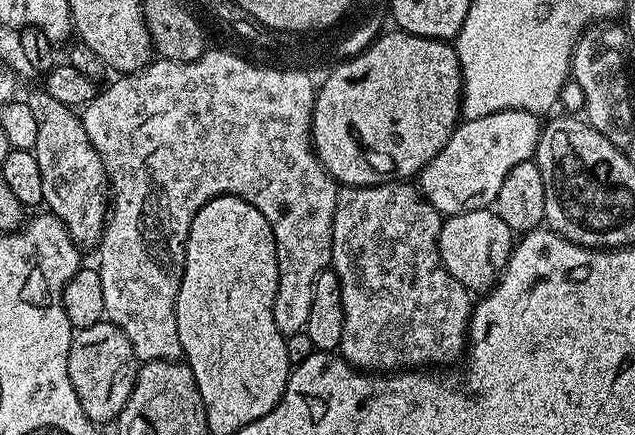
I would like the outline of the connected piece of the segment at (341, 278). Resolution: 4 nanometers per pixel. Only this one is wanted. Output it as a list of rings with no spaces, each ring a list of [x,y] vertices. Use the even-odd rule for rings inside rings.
[[[397,179],[391,183],[382,185],[358,185],[355,187],[344,187],[337,192],[336,195],[336,210],[334,211],[334,219],[332,220],[332,264],[330,266],[332,272],[338,275],[338,283],[342,287],[342,307],[344,308],[344,322],[342,323],[342,339],[340,340],[340,348],[338,350],[339,356],[343,357],[345,361],[354,369],[361,371],[375,371],[377,374],[384,375],[389,371],[416,371],[421,367],[432,367],[428,365],[448,365],[451,361],[456,361],[465,356],[466,346],[468,343],[468,321],[472,318],[472,307],[474,304],[474,297],[469,290],[462,287],[462,283],[455,281],[452,276],[441,267],[440,252],[438,251],[437,239],[440,237],[440,227],[442,224],[442,215],[434,208],[429,201],[425,201],[420,196],[417,186],[412,183],[405,183],[403,180]]]

